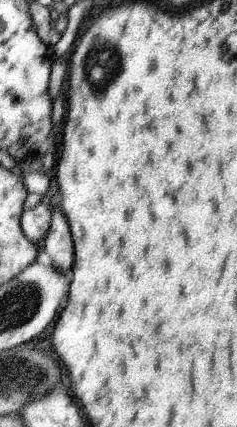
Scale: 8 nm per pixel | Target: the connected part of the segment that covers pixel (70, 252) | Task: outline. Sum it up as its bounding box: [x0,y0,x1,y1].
[42,204,74,275]

